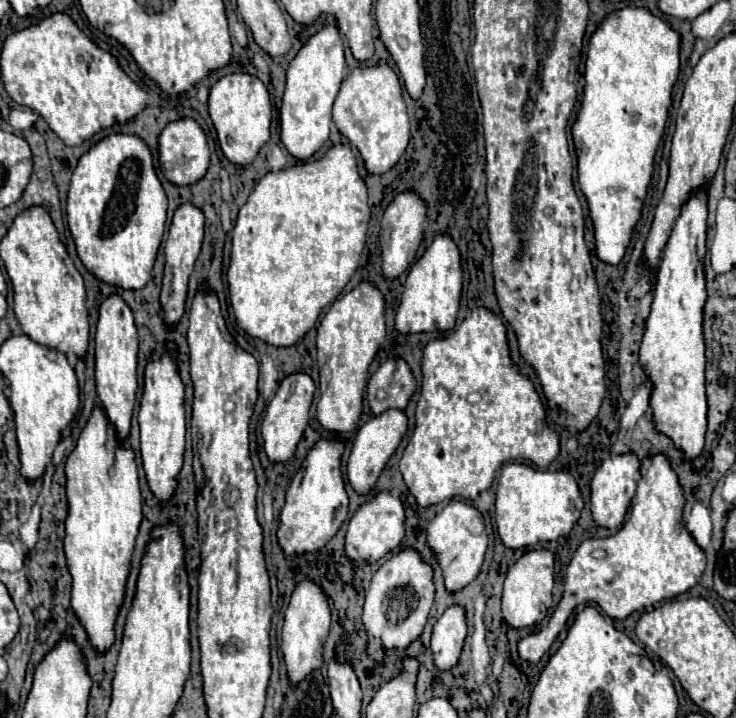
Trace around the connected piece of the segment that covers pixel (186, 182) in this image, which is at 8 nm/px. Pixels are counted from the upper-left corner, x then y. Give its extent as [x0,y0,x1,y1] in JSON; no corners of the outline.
[159,118,209,186]

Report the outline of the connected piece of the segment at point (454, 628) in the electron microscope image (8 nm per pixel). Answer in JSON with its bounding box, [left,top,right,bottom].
[429,606,467,672]

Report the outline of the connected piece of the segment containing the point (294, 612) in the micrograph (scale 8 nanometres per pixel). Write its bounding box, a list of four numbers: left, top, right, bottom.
[281,580,331,684]

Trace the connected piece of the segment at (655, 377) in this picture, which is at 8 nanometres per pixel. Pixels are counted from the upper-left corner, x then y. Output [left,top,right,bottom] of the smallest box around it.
[639,190,707,462]

